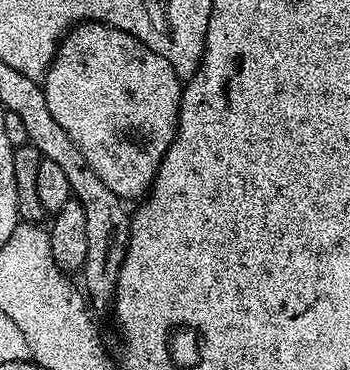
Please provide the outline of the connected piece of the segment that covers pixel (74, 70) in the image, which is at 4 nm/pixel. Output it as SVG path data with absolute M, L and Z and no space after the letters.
M80 22L73 27L63 38L61 46L58 47L58 55L54 57L50 71L46 73L44 79L48 109L52 111L56 124L60 124L60 128L64 128L64 132L68 132L68 136L72 136L72 144L76 144L76 148L80 148L80 152L84 152L84 160L88 160L88 164L92 164L92 172L96 172L96 176L100 176L100 180L104 180L104 184L108 184L108 188L112 188L112 192L116 192L116 196L123 200L131 200L130 198L141 200L149 194L150 187L154 185L154 177L160 168L162 157L168 152L174 139L174 133L178 130L178 105L182 99L183 85L183 79L176 76L172 64L168 64L168 60L164 60L164 56L152 52L152 48L148 48L140 40L136 40L136 36L132 36L120 28L112 28L103 22Z

